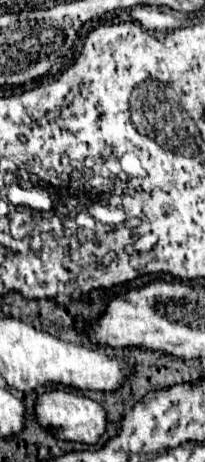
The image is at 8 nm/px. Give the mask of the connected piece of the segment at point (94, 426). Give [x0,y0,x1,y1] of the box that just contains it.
[36,391,108,445]

